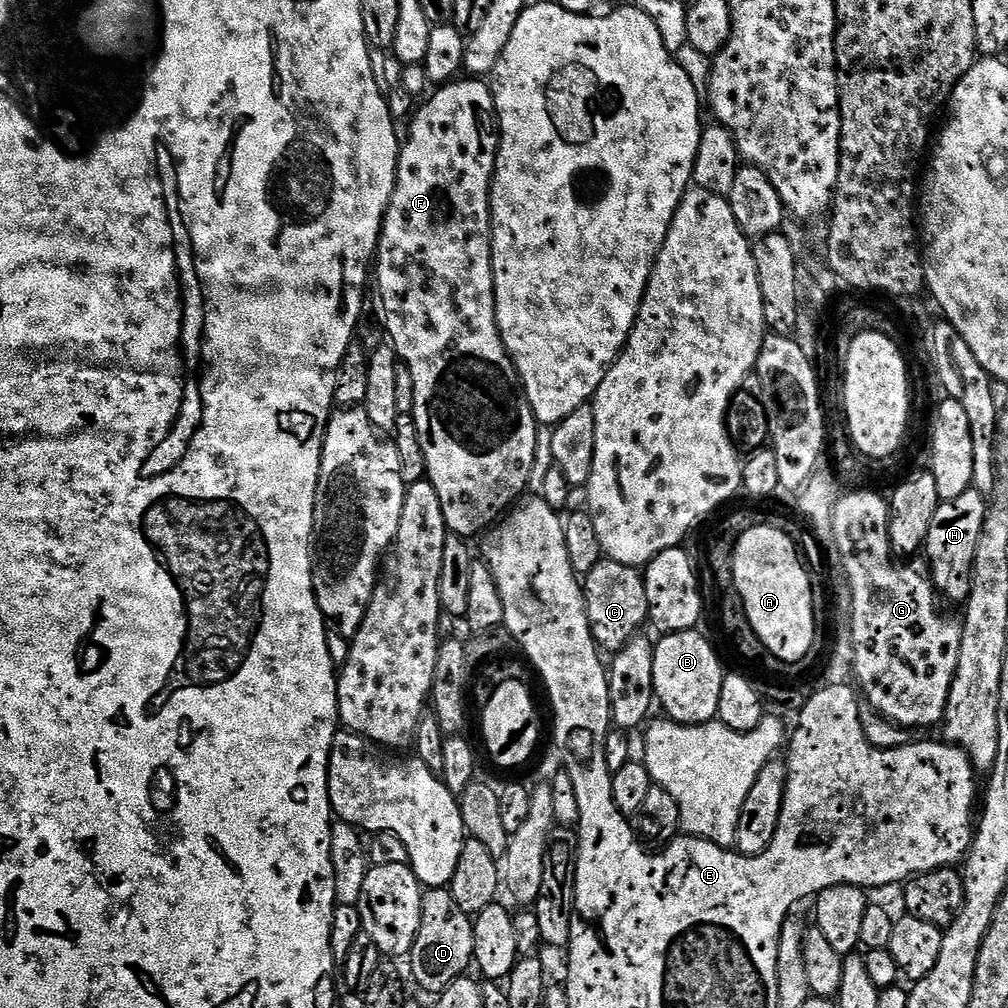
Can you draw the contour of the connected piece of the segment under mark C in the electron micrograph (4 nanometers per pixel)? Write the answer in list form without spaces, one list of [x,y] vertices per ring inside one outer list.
[[[601,558],[598,566],[594,566],[594,570],[583,577],[582,587],[592,637],[605,653],[615,654],[622,651],[643,629],[640,627],[649,623],[646,586],[641,569]]]

